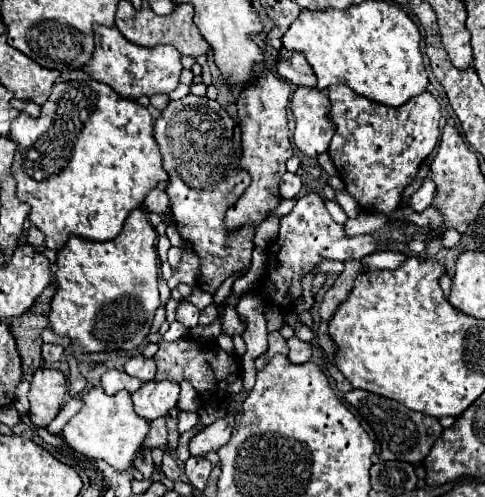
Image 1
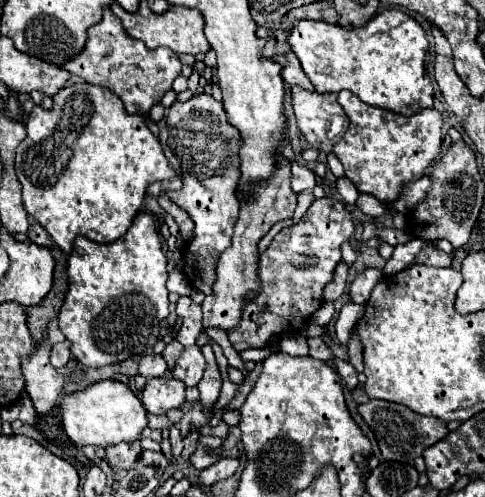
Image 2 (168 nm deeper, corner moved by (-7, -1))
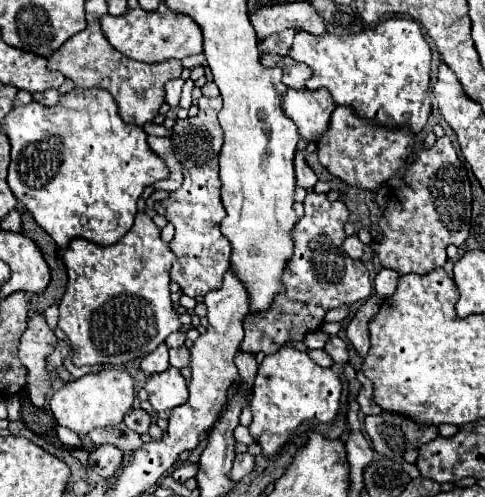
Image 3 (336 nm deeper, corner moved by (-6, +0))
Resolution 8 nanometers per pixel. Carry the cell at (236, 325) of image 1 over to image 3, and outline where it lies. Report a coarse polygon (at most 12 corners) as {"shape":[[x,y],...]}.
{"shape":[[309,192],[285,290],[247,316],[243,352],[275,354],[365,300],[341,246],[345,202]]}

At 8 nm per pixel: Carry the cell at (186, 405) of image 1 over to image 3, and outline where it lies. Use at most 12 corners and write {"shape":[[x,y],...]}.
{"shape":[[187,346],[171,350],[171,366],[189,368],[191,352]]}

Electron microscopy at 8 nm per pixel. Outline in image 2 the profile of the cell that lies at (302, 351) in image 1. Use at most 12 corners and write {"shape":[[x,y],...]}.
{"shape":[[322,337],[308,339],[310,355],[330,361],[332,349]]}

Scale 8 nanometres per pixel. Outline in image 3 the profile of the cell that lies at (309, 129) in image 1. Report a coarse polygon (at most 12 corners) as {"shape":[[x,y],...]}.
{"shape":[[325,88],[287,90],[283,112],[317,142],[335,104]]}

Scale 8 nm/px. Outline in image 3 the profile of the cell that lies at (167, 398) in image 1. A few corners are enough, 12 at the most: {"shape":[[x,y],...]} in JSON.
{"shape":[[177,368],[149,376],[145,390],[155,412],[187,402]]}

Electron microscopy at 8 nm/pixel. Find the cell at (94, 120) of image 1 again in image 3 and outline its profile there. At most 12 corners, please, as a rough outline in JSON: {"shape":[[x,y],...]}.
{"shape":[[103,88],[5,118],[9,188],[59,248],[115,244],[169,176]]}

